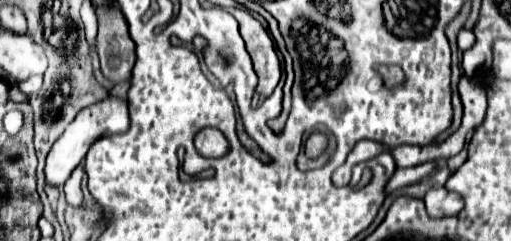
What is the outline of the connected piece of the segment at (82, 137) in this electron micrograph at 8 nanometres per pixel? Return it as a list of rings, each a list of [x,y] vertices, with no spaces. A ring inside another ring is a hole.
[[[107,97],[105,101],[99,101],[91,107],[85,107],[75,119],[73,123],[65,129],[65,133],[59,137],[59,141],[51,147],[49,155],[47,155],[47,165],[45,165],[45,181],[51,187],[61,187],[69,175],[73,173],[73,169],[83,161],[83,157],[87,155],[89,147],[99,139],[99,137],[109,137],[109,135],[117,135],[117,133],[127,133],[129,131],[129,111],[127,111],[127,103],[115,99],[115,97]]]

